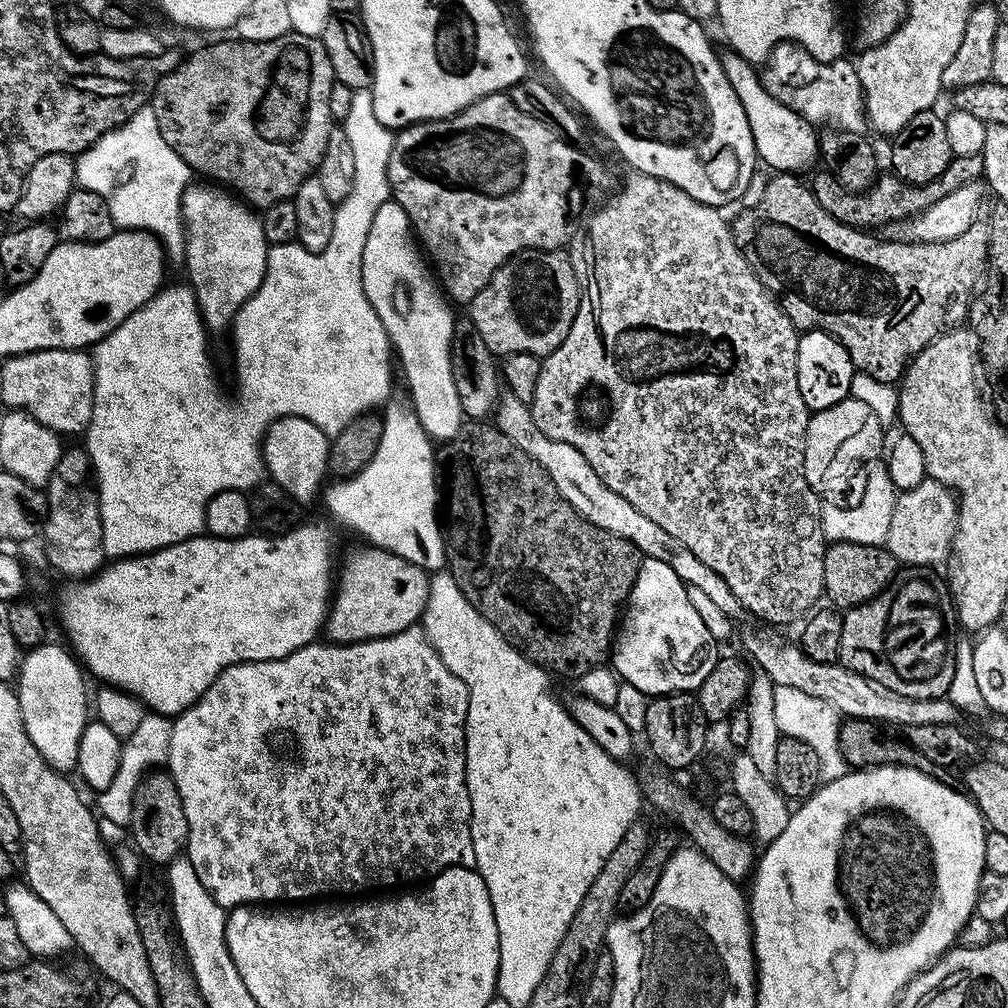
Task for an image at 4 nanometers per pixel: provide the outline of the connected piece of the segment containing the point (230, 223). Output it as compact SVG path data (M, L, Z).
M196 182L189 183L188 187L184 189L182 194L182 202L180 203L180 214L184 222L184 235L186 237L186 243L184 246L184 255L182 257L183 263L188 263L188 280L192 293L196 295L196 301L200 307L200 314L204 317L204 327L209 333L215 334L220 332L231 325L232 319L236 317L236 312L240 309L246 301L256 291L258 286L262 286L262 278L266 274L266 262L268 261L269 245L266 242L266 234L262 234L262 222L260 216L243 199L237 198L231 191L225 190L223 187L217 186L212 182L200 182L204 184L196 184Z

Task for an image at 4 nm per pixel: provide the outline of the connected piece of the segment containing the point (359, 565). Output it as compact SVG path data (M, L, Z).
M360 546L364 548L356 548L344 560L344 565L339 565L338 579L334 584L334 595L330 601L328 609L328 618L326 621L326 636L329 641L337 644L359 644L361 640L378 640L382 636L392 636L396 632L401 632L407 628L413 627L423 617L424 607L428 601L428 581L429 573L425 569L420 568L417 564L412 564L408 560L396 555L395 552L388 552L385 548L374 548L371 546Z

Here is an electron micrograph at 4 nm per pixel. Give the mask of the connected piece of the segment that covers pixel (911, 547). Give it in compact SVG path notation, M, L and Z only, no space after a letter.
M925 478L910 490L900 492L896 498L894 514L890 517L890 530L886 547L888 553L901 565L943 565L952 551L952 539L956 533L958 500L952 489L942 482Z

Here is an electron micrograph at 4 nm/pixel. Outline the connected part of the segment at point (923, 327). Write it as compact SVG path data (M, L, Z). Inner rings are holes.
M776 174L772 177L774 177L773 180L769 179L767 181L765 186L765 194L761 196L761 201L756 206L750 206L749 208L741 207L739 209L739 213L736 216L736 220L733 219L731 221L732 233L734 234L734 238L736 239L737 246L740 247L740 249L742 250L742 254L745 256L746 259L748 259L748 261L750 262L750 266L758 274L758 278L760 279L760 281L762 281L763 284L767 286L768 291L771 292L777 300L779 300L780 305L782 306L782 310L790 318L790 322L793 326L796 327L797 330L815 330L817 332L825 332L826 334L830 334L835 338L835 340L837 340L838 342L842 342L842 346L850 354L853 369L855 369L857 373L864 373L866 375L869 375L870 378L877 379L878 382L895 385L897 381L899 381L901 377L903 377L908 365L911 364L913 358L915 358L915 356L917 356L918 353L920 353L920 351L923 350L924 347L926 347L926 345L933 344L933 342L940 336L944 335L945 332L965 323L966 317L969 315L969 307L974 300L972 299L972 291L975 290L976 283L978 283L979 280L983 278L984 272L986 276L986 269L989 267L990 264L990 241L988 239L987 219L976 219L976 221L974 221L972 225L969 226L965 232L963 232L963 234L958 234L958 238L950 238L946 242L926 242L925 244L914 244L896 238L893 239L894 242L893 244L891 244L891 242L888 240L879 240L878 237L872 236L876 234L869 234L867 231L854 228L850 224L843 224L841 220L839 220L838 218L834 218L824 209L822 205L820 205L820 203L818 202L818 198L815 196L815 194L813 194L811 187L809 187L809 185L805 183L805 181L803 184L803 182L799 180L799 178L801 178L799 175Z

